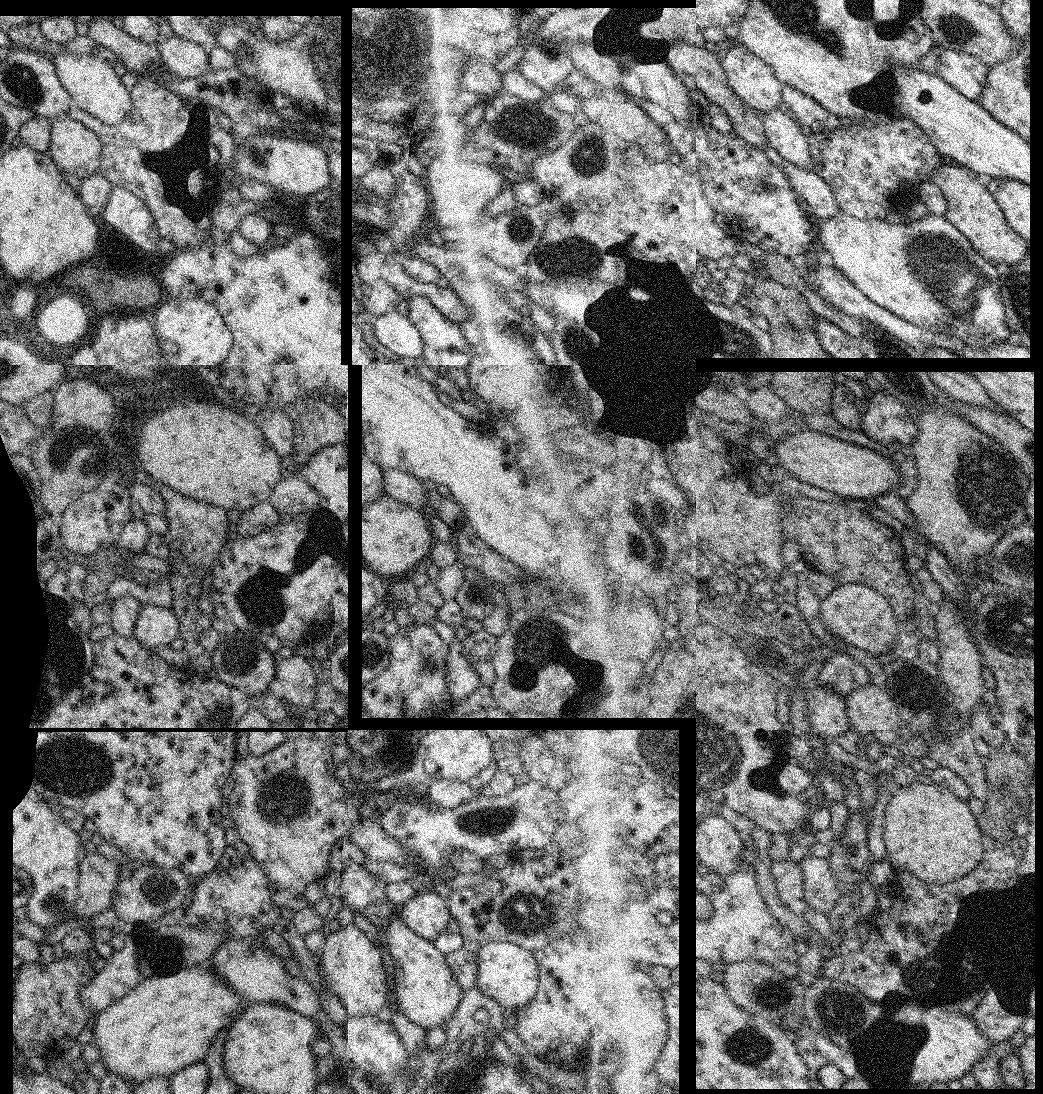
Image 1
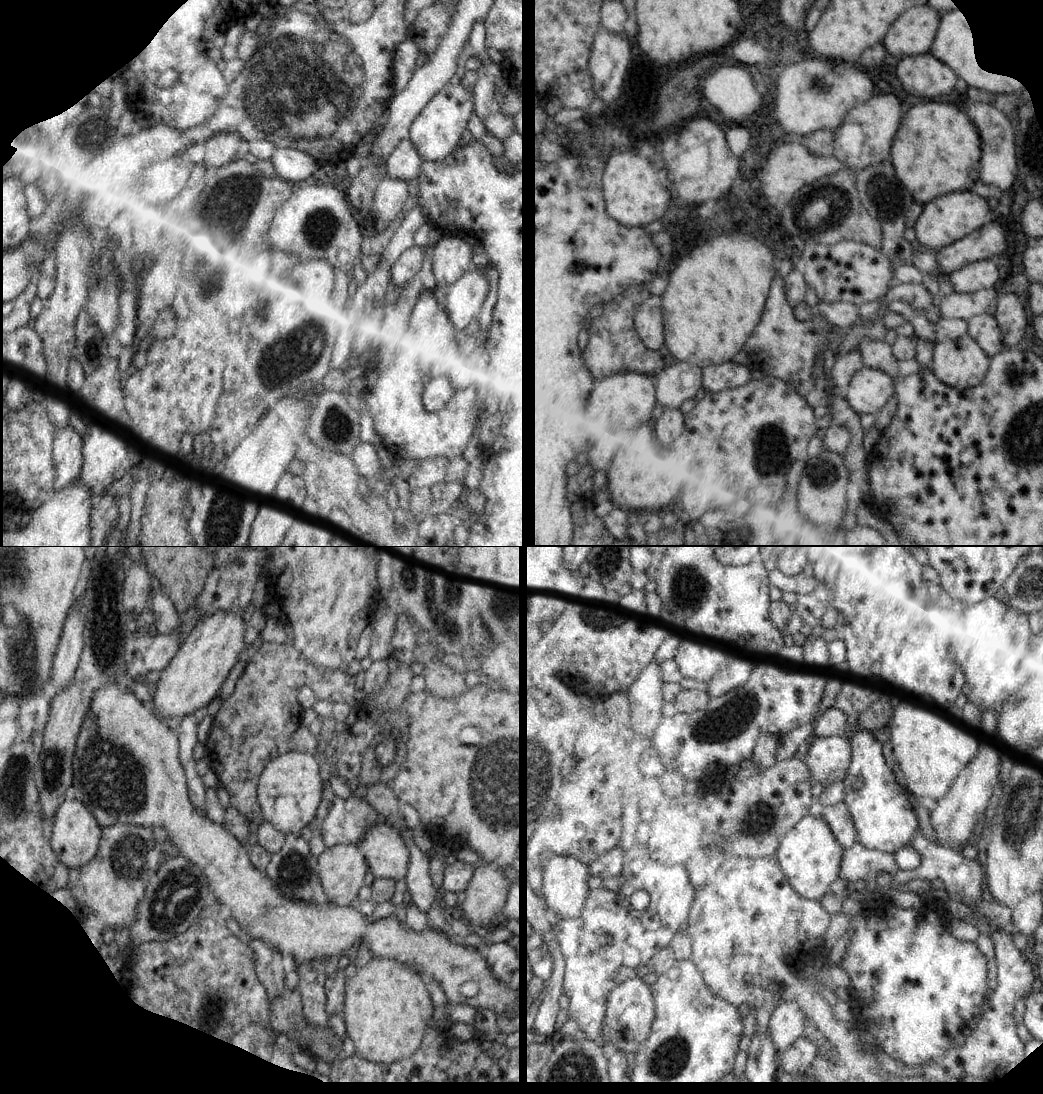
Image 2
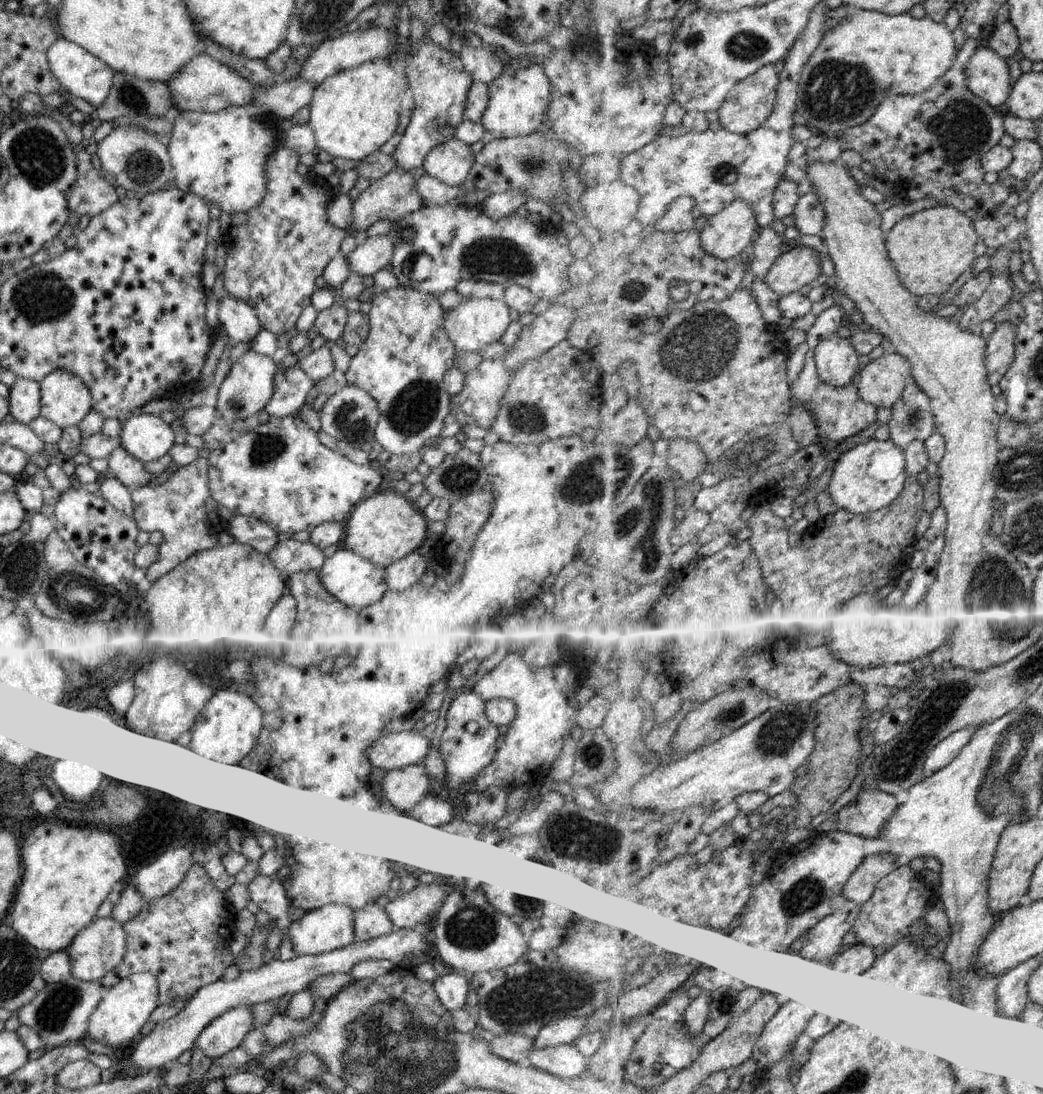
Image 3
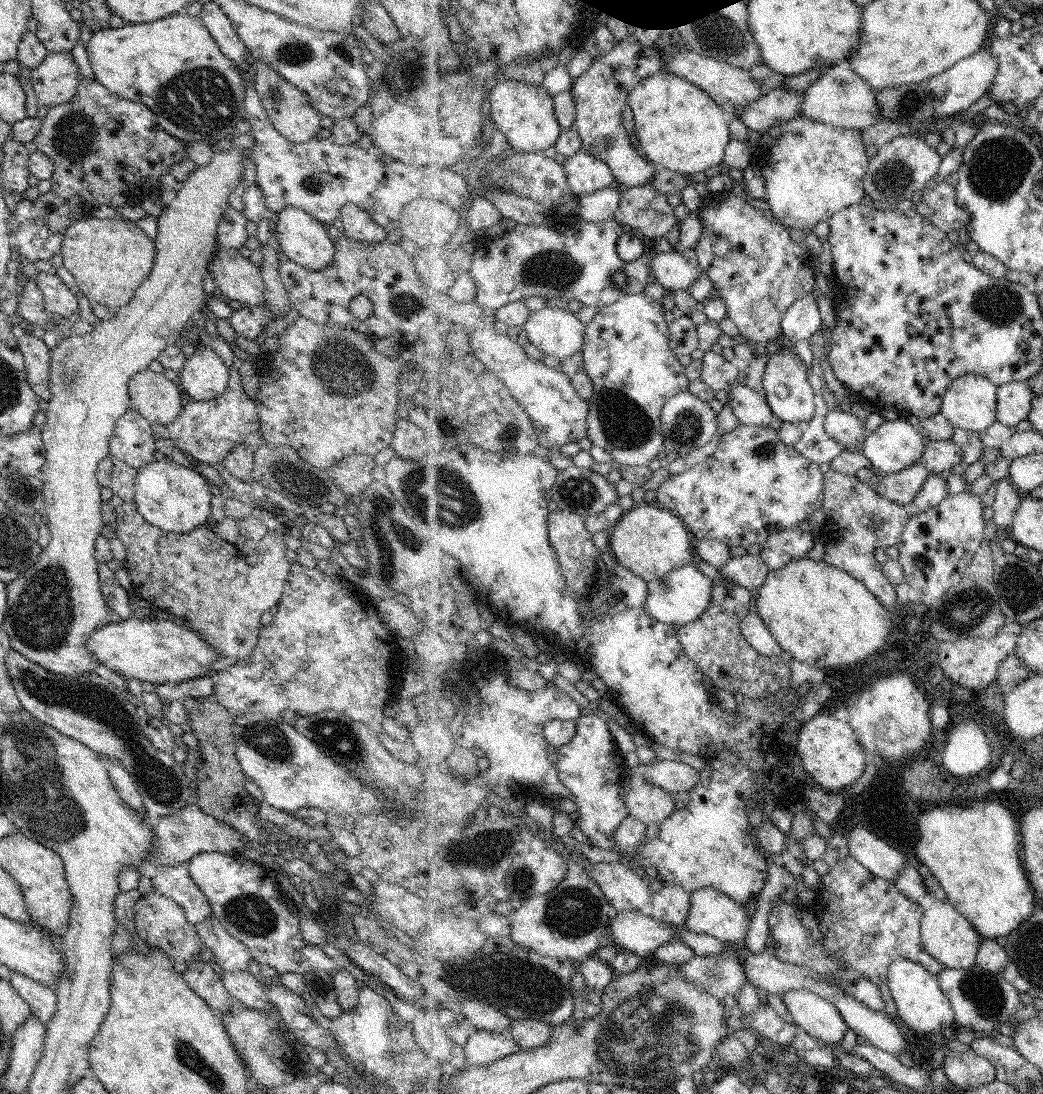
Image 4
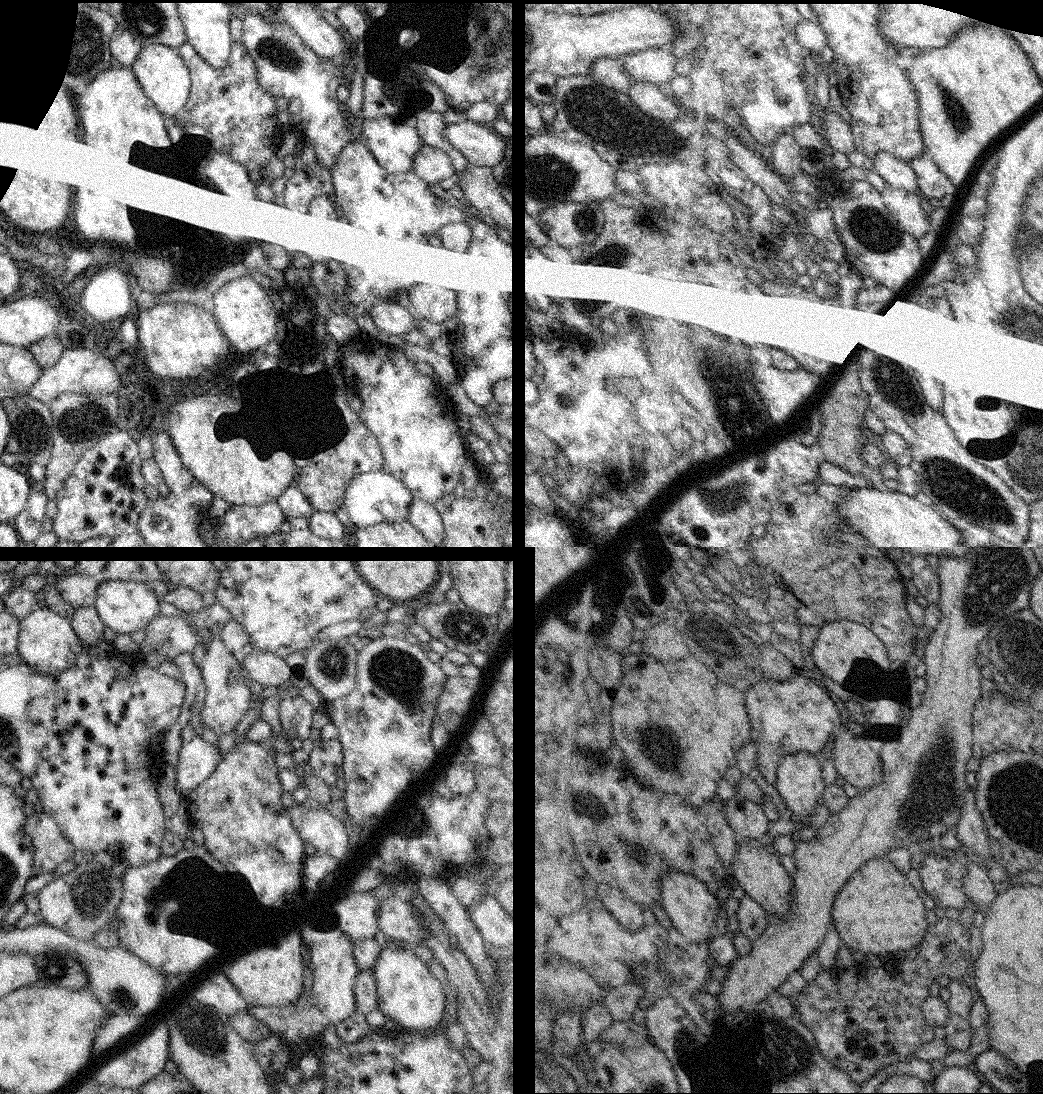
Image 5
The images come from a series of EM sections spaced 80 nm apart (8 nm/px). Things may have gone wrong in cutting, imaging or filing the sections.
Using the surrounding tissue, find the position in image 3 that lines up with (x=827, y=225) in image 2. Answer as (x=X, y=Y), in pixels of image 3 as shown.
(x=82, y=583)

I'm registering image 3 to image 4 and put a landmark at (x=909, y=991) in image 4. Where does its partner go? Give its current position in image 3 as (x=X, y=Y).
(x=139, y=1000)

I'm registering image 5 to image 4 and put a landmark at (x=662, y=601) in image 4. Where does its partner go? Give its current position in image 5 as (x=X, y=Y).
(x=389, y=494)

